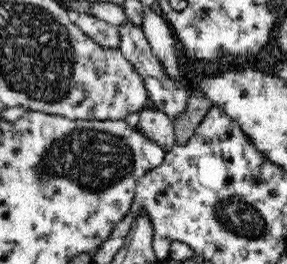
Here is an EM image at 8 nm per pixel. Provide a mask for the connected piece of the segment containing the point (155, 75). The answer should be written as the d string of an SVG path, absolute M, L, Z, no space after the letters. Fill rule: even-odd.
M127 20L123 26L117 26L117 29L119 29L119 39L121 39L119 49L142 76L150 96L150 106L164 112L170 119L177 118L177 114L183 114L185 106L187 106L187 98L189 98L185 82L183 80L175 81L167 75L167 71L163 69L161 61L151 51L151 45L149 45L149 41L147 41L147 37L145 37L141 27L135 26Z

